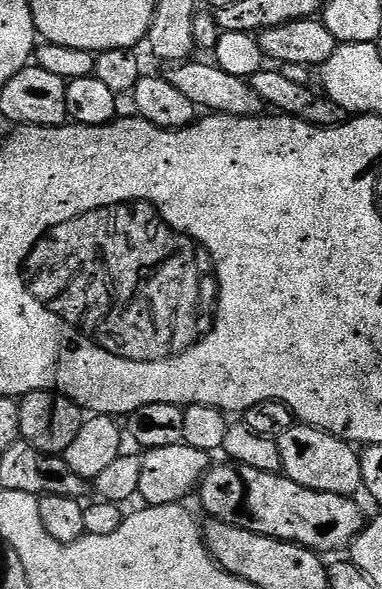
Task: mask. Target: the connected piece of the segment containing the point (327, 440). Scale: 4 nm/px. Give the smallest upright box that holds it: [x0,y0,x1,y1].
[278,422,364,496]

